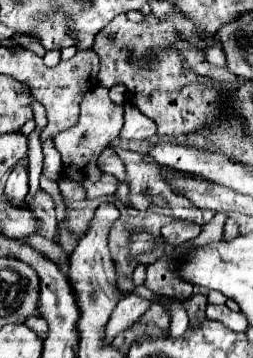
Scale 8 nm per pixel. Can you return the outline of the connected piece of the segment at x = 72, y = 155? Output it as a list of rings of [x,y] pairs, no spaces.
[[[97,85],[91,91],[87,91],[87,95],[83,97],[77,125],[59,133],[53,139],[57,151],[61,153],[61,161],[63,161],[63,173],[61,173],[63,179],[79,181],[85,187],[89,199],[95,199],[101,195],[113,195],[117,191],[117,179],[109,173],[101,173],[101,169],[97,167],[97,157],[107,145],[111,145],[111,141],[119,135],[121,127],[123,127],[123,107],[115,105],[109,99],[107,89]]]

